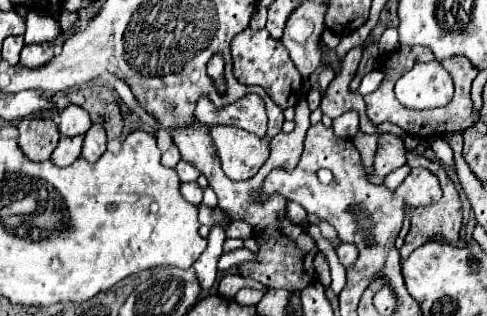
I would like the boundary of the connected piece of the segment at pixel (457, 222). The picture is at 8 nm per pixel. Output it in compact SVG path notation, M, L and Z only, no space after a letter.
M407 151L407 165L409 165L409 167L425 167L425 169L429 169L429 171L439 179L441 189L443 189L443 197L437 201L437 205L427 205L427 207L417 207L415 209L408 210L407 217L409 217L411 222L411 231L409 231L409 235L405 237L405 245L399 249L401 258L407 258L413 249L417 249L419 245L423 245L423 243L431 241L431 237L433 237L435 233L441 233L445 239L449 239L449 241L457 243L457 241L459 241L459 229L461 229L461 225L463 225L459 193L457 193L457 189L455 189L453 181L447 177L447 173L445 173L443 165L433 163L433 161L431 161L431 159L427 159L425 155L411 153L411 151Z

